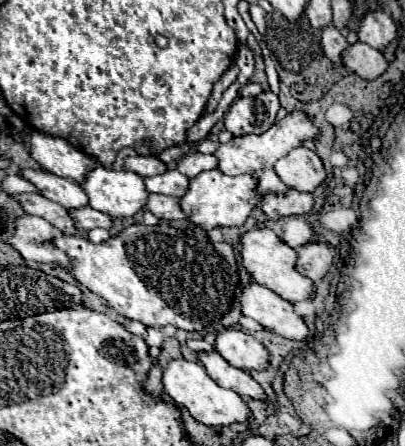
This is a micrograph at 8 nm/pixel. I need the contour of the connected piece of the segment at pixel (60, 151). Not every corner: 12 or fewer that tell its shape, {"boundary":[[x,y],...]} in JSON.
{"boundary":[[33,131],[29,151],[41,169],[83,183],[95,159],[67,141]]}

